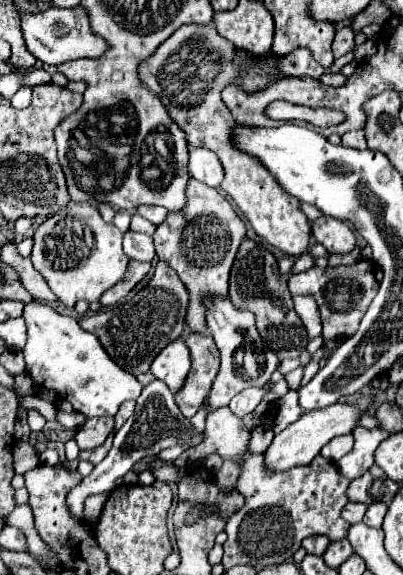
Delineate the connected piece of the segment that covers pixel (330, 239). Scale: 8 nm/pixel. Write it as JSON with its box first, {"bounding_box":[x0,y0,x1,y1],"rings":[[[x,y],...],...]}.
{"bounding_box":[312,216,356,254],"rings":[[[322,216],[320,220],[312,222],[312,234],[316,242],[328,250],[328,254],[348,254],[356,246],[352,228],[346,222],[330,216]]]}

